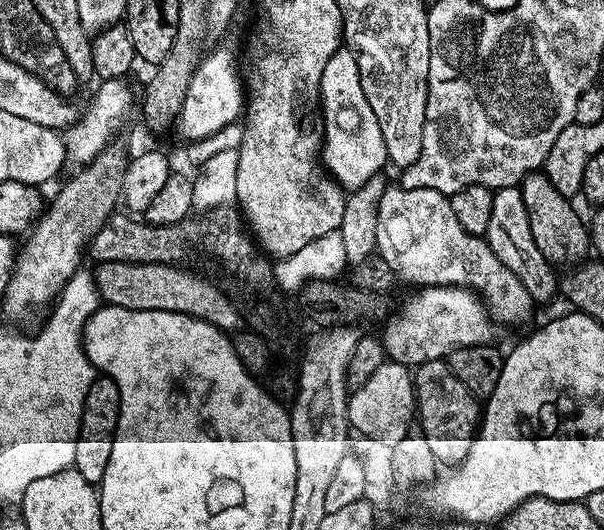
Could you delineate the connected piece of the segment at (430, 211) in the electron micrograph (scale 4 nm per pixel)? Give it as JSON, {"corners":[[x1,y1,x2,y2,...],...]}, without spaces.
{"corners":[[387,188,378,201,378,222,376,223,376,253,392,267,395,278,411,281,414,287,428,285,458,285,462,289,473,289,486,303,486,309,499,326,522,325,536,309,536,302,530,298,524,283,496,259,492,247,488,247,485,236,470,234,460,225,452,211,447,194,435,189]]}

